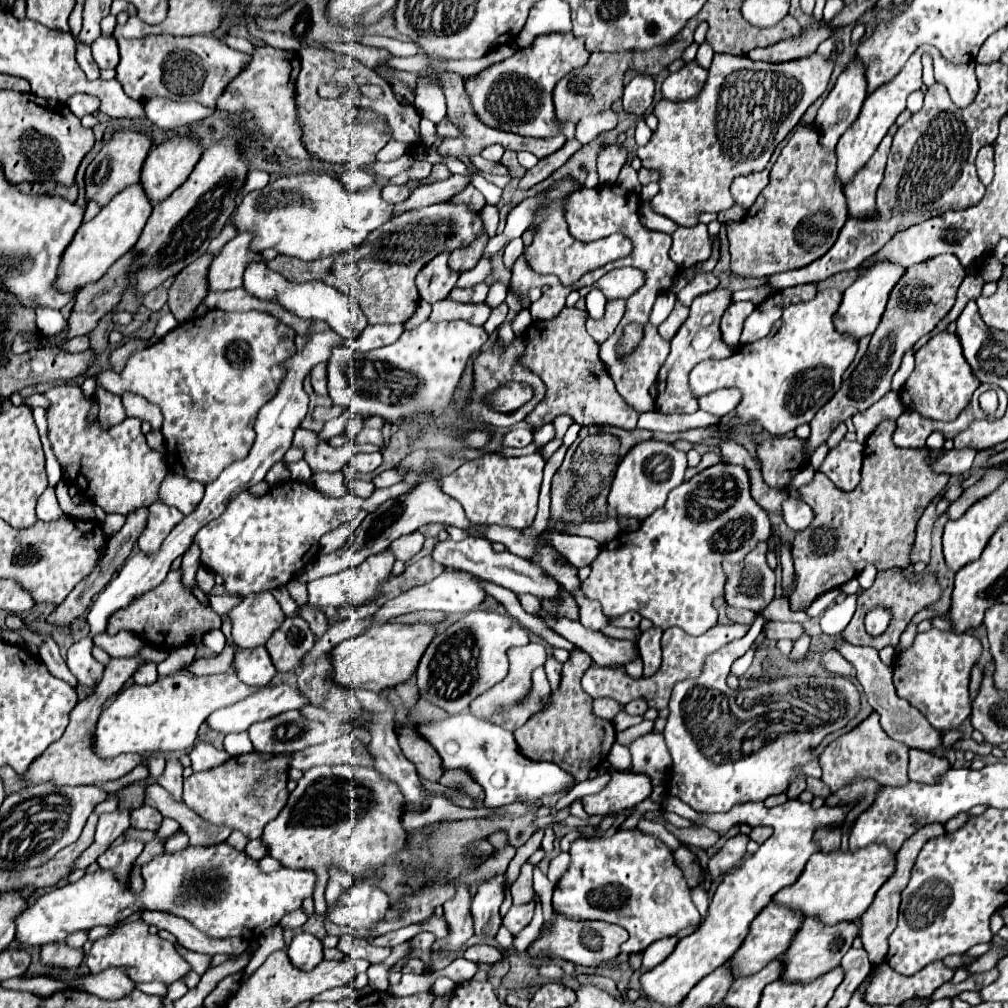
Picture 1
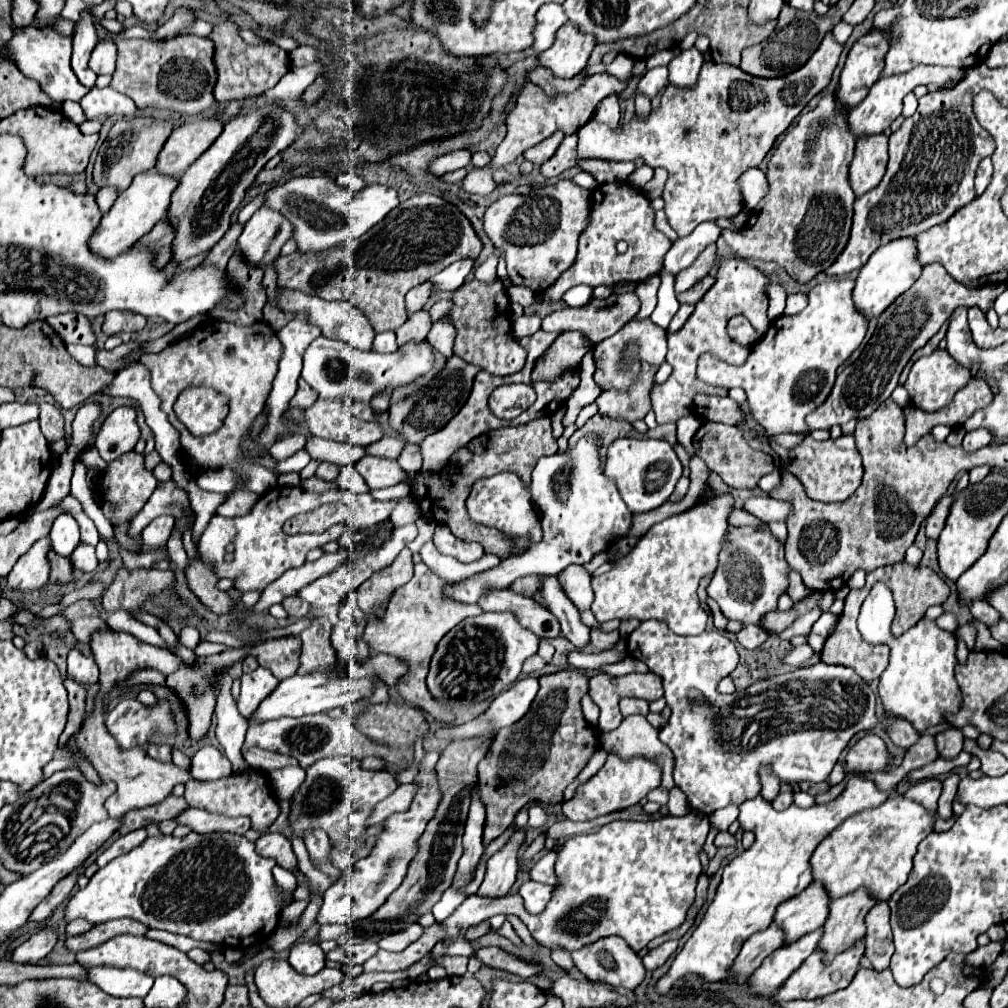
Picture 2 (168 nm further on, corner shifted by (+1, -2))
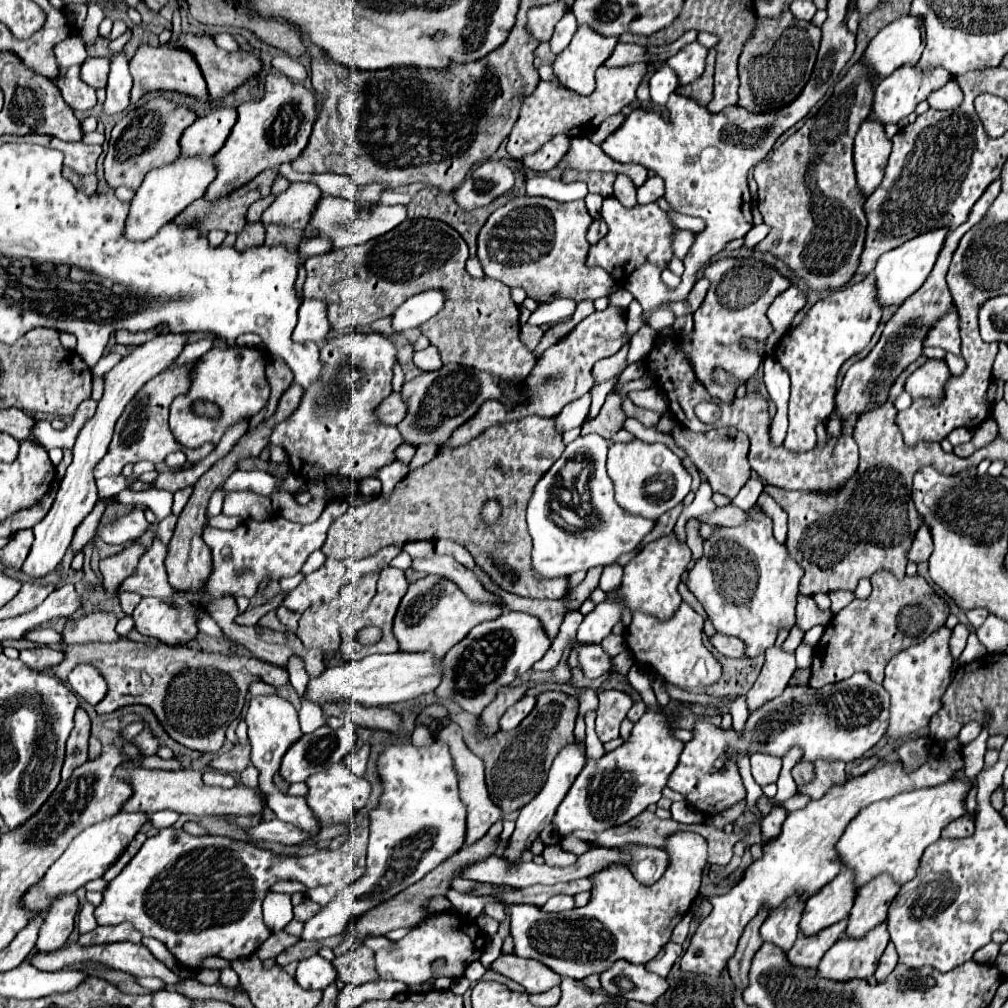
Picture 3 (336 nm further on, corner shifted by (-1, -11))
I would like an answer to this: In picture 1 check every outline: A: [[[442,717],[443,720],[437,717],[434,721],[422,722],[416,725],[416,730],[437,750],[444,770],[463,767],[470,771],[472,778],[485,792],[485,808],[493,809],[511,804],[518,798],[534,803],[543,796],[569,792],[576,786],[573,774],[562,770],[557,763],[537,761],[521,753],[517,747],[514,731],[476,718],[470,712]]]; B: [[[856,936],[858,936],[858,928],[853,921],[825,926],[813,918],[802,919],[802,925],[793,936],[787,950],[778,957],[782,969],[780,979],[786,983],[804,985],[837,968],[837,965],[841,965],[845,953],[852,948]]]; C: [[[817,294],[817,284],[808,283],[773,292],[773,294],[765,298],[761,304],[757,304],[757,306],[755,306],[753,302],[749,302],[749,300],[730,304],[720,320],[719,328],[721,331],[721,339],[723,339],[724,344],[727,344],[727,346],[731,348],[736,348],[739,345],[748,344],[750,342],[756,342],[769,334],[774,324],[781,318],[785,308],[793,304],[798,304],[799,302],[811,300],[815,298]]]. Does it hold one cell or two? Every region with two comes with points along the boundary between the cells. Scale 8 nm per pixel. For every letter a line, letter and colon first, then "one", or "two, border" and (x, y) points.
A: one
B: one
C: two, border (756, 306), (742, 323), (739, 337), (740, 344)

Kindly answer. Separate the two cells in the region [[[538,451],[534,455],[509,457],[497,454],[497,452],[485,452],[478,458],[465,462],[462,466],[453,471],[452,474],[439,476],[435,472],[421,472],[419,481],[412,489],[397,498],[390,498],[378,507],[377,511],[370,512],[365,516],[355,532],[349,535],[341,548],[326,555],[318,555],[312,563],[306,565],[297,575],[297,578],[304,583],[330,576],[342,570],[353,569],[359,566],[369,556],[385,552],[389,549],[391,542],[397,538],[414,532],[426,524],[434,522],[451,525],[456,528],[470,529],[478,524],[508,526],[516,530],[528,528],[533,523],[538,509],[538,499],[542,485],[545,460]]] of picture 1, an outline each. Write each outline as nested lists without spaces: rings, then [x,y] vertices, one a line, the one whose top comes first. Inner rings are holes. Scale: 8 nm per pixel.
[[[538,451],[534,455],[509,457],[497,452],[485,452],[465,462],[452,474],[441,478],[441,488],[449,497],[461,503],[466,518],[473,525],[508,526],[516,530],[528,528],[538,509],[545,460]]]
[[[421,472],[419,481],[413,485],[409,492],[397,496],[397,498],[390,498],[381,504],[377,511],[368,513],[360,526],[349,535],[349,539],[344,542],[341,548],[330,554],[318,555],[312,563],[302,568],[297,578],[301,582],[308,583],[342,570],[353,569],[367,560],[369,556],[388,550],[391,542],[396,541],[397,538],[410,534],[426,524],[431,525],[434,522],[438,522],[459,529],[474,527],[475,525],[466,518],[461,503],[453,497],[449,497],[446,492],[443,492],[441,478],[442,476],[435,474],[435,472]]]

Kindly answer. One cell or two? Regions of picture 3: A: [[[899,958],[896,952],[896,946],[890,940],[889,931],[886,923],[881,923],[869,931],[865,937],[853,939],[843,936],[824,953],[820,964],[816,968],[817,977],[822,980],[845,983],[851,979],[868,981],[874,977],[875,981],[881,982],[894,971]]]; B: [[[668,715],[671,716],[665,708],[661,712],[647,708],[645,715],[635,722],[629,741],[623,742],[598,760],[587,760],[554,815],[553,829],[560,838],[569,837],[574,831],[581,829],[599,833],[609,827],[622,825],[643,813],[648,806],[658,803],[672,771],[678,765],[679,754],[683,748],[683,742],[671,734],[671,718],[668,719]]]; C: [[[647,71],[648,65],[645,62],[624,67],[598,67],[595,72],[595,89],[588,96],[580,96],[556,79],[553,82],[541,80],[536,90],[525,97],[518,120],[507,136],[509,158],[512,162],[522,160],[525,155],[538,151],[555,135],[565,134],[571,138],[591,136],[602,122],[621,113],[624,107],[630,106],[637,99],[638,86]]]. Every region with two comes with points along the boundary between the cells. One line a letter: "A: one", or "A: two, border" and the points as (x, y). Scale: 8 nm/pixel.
A: two, border (889, 939), (877, 962), (873, 975)
B: one
C: one

